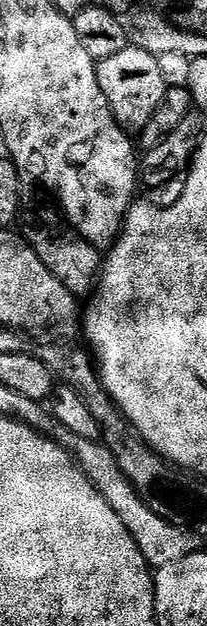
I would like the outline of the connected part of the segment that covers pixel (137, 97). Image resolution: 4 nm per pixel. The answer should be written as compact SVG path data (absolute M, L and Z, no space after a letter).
M129 47L125 51L117 51L117 55L109 55L109 59L98 62L97 83L101 83L101 91L105 91L105 99L117 119L117 123L128 131L142 131L145 123L153 119L153 111L165 99L168 85L161 75L159 58L149 51Z

